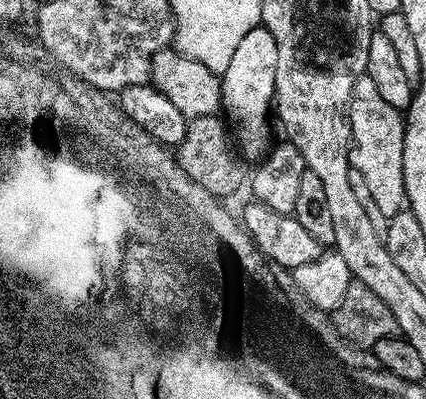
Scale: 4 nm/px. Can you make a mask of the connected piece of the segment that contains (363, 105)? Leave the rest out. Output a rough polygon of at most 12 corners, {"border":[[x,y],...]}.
{"border":[[366,74],[350,94],[350,166],[388,220],[407,206],[403,112]]}

